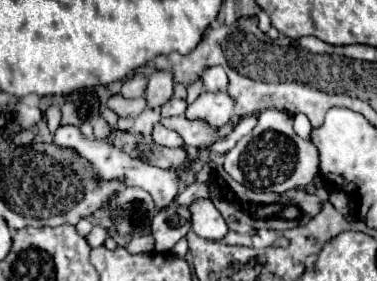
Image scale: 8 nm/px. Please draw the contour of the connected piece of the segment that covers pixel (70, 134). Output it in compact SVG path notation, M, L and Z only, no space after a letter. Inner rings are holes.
M60 125L54 133L54 143L60 145L60 147L72 147L76 149L82 157L86 157L96 175L104 181L110 181L110 179L124 179L124 185L132 185L132 187L142 187L146 189L152 199L156 201L156 207L158 209L164 209L168 207L176 193L178 193L178 179L180 179L180 171L172 171L172 169L158 169L158 167L152 167L140 159L132 159L130 155L126 155L124 151L118 151L112 143L108 141L100 141L100 139L88 139L76 125Z

